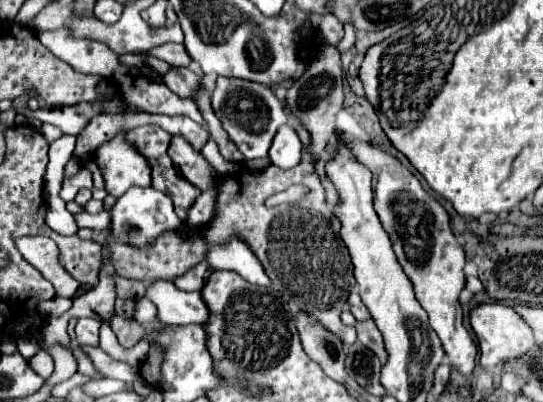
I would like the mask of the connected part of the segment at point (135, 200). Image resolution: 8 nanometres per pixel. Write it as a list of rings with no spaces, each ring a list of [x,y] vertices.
[[[153,186],[149,188],[129,188],[117,204],[111,208],[111,232],[117,236],[117,242],[133,244],[133,246],[145,246],[151,244],[161,232],[165,230],[177,230],[181,228],[181,218],[173,210],[173,202],[165,192],[155,190]]]

